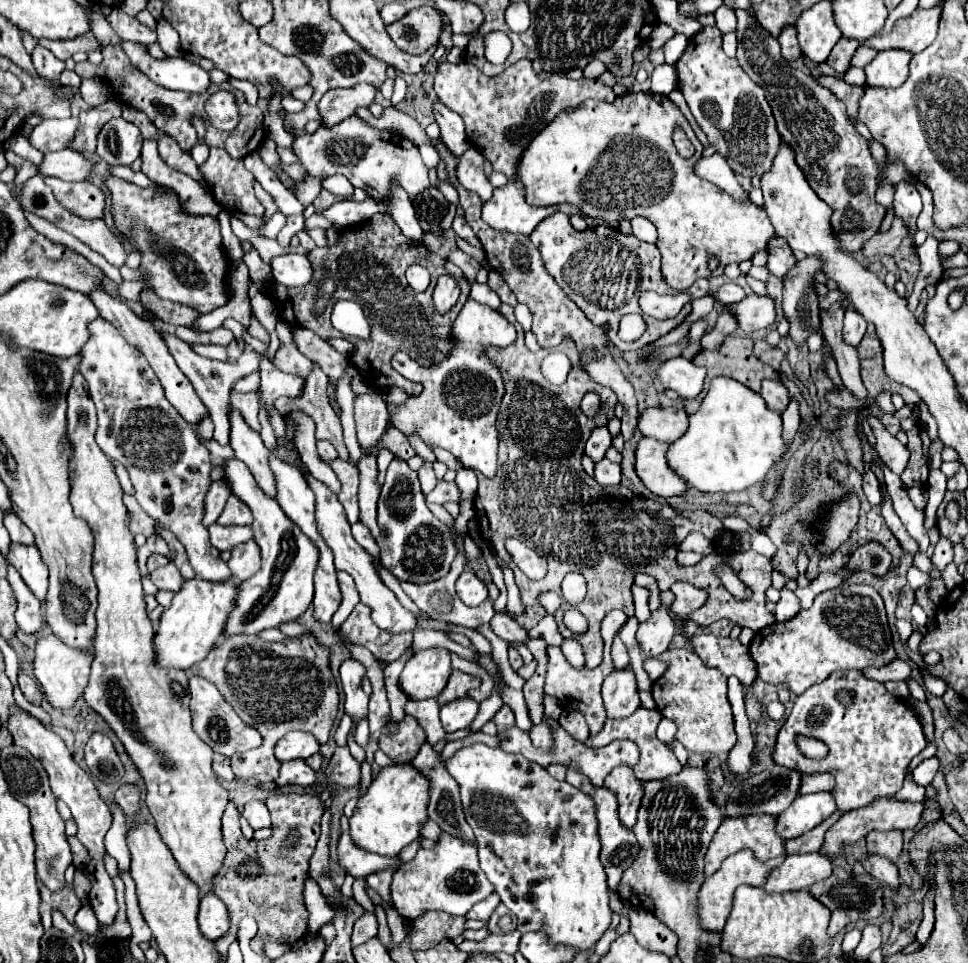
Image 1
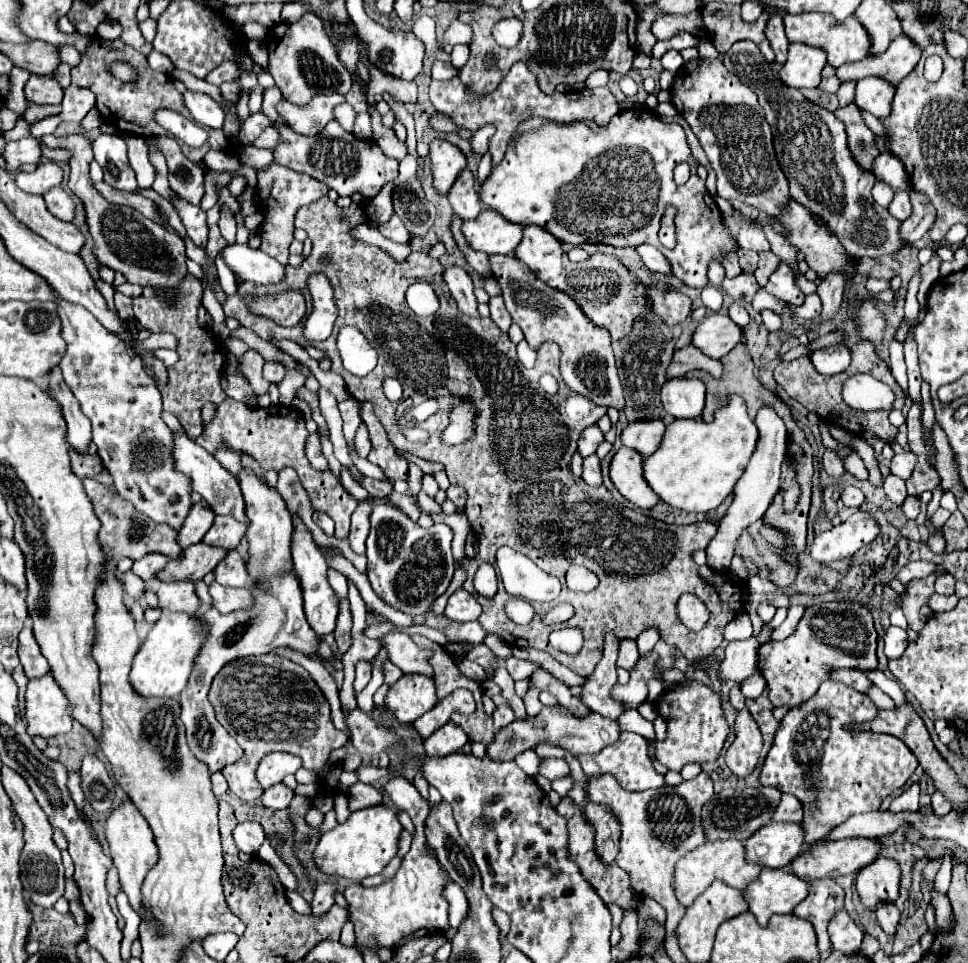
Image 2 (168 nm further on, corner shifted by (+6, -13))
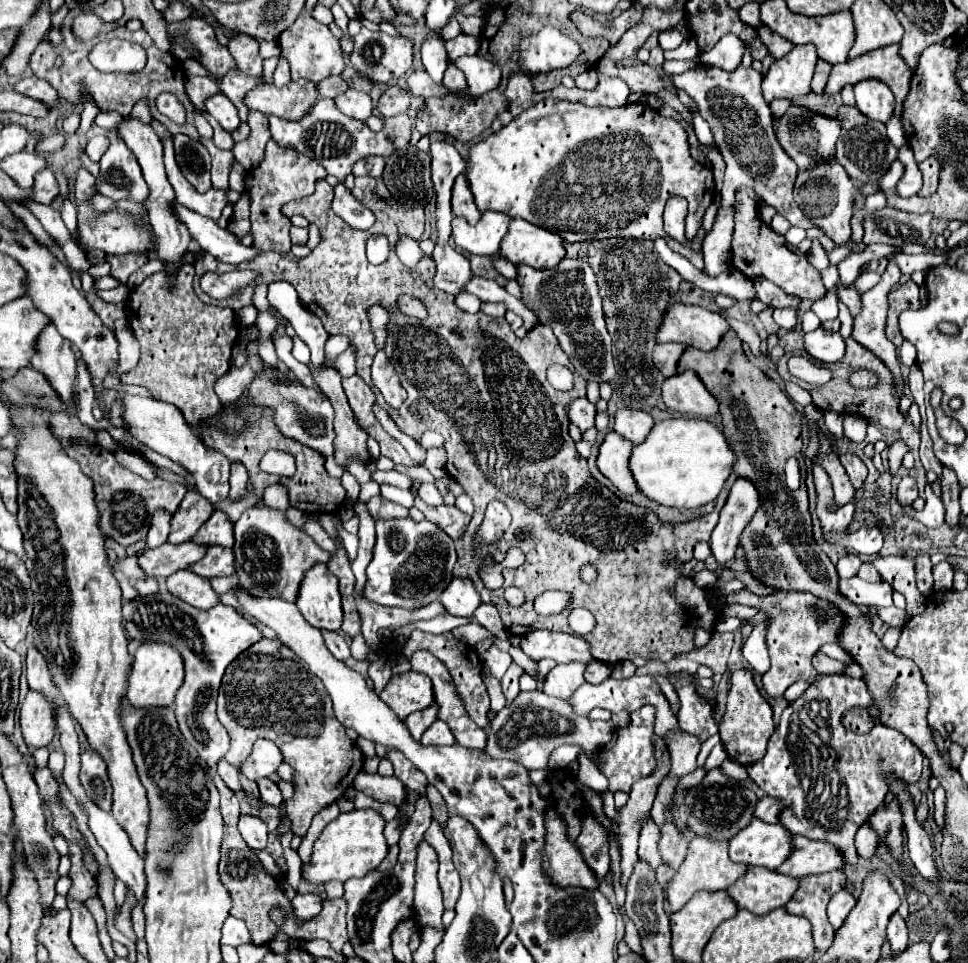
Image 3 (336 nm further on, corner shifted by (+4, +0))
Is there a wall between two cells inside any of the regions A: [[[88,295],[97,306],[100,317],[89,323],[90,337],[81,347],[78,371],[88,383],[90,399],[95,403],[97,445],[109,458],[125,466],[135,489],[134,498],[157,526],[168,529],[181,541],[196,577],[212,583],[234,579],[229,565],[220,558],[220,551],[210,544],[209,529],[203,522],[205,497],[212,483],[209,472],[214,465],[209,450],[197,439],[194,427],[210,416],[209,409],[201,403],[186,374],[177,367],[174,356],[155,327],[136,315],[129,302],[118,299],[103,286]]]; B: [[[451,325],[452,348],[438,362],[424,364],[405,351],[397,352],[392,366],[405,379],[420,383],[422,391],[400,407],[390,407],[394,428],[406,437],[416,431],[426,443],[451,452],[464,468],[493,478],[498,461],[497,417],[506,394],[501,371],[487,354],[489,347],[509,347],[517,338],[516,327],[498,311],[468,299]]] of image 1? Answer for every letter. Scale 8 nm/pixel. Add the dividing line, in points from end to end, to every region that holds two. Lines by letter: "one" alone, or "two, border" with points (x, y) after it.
A: two, border (100, 317), (144, 355), (170, 405), (193, 427)
B: one

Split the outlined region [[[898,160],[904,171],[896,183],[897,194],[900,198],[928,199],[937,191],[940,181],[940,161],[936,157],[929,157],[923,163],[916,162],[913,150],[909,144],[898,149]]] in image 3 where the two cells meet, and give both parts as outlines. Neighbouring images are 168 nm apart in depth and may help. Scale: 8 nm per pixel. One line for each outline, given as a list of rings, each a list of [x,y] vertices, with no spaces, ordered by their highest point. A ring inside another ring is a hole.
[[[909,144],[898,149],[898,160],[902,163],[904,171],[896,183],[897,194],[900,198],[917,198],[922,185],[922,174],[918,162],[914,158],[913,150]]]
[[[929,157],[923,163],[918,163],[922,174],[922,185],[917,198],[928,199],[937,191],[940,181],[940,161],[936,157]]]

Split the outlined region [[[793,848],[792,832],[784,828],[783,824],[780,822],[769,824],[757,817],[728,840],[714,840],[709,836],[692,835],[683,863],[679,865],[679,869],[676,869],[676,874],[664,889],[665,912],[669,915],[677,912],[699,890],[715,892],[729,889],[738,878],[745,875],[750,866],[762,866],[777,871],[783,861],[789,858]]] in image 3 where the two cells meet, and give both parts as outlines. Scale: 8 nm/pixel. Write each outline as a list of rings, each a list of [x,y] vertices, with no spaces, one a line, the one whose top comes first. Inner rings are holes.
[[[754,817],[745,828],[742,828],[729,841],[729,856],[737,863],[745,863],[750,866],[762,866],[777,871],[786,858],[793,852],[792,832],[783,827],[783,824],[769,824],[760,818]]]
[[[692,835],[683,863],[679,865],[679,869],[676,869],[676,874],[673,875],[664,889],[666,894],[664,908],[667,914],[673,914],[673,912],[683,908],[699,890],[715,892],[729,889],[729,886],[734,884],[738,878],[745,875],[748,865],[731,860],[728,854],[729,841],[730,839],[714,840],[709,836]]]

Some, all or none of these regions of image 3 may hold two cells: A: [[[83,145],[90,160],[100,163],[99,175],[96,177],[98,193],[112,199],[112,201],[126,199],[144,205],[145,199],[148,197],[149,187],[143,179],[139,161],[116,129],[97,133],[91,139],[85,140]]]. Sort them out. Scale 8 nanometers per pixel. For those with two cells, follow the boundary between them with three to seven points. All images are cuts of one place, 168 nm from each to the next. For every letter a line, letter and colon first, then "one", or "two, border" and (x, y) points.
A: two, border (103, 133), (107, 145), (100, 157), (100, 162)

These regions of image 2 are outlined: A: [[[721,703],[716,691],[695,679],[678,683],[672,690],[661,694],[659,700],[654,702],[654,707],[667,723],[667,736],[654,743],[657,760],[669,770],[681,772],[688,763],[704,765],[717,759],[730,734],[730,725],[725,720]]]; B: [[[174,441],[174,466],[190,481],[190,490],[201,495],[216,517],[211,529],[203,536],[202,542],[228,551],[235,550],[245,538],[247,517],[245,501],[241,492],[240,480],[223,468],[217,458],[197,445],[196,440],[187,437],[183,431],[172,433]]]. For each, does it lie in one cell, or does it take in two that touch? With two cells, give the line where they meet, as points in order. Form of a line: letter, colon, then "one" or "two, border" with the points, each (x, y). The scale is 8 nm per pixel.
A: one
B: two, border (216, 516), (218, 514), (230, 515), (236, 520), (245, 523)

